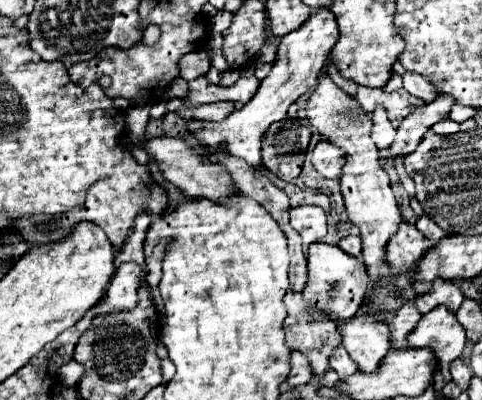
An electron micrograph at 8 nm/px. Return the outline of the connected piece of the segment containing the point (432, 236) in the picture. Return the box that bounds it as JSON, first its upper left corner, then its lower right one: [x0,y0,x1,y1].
[416,216,448,242]

